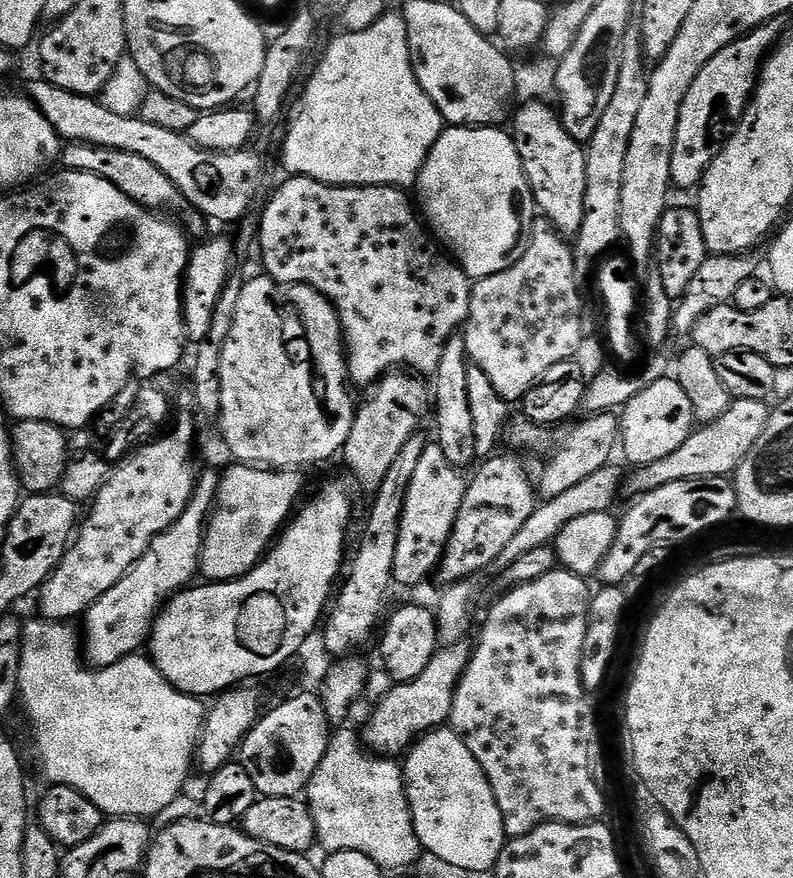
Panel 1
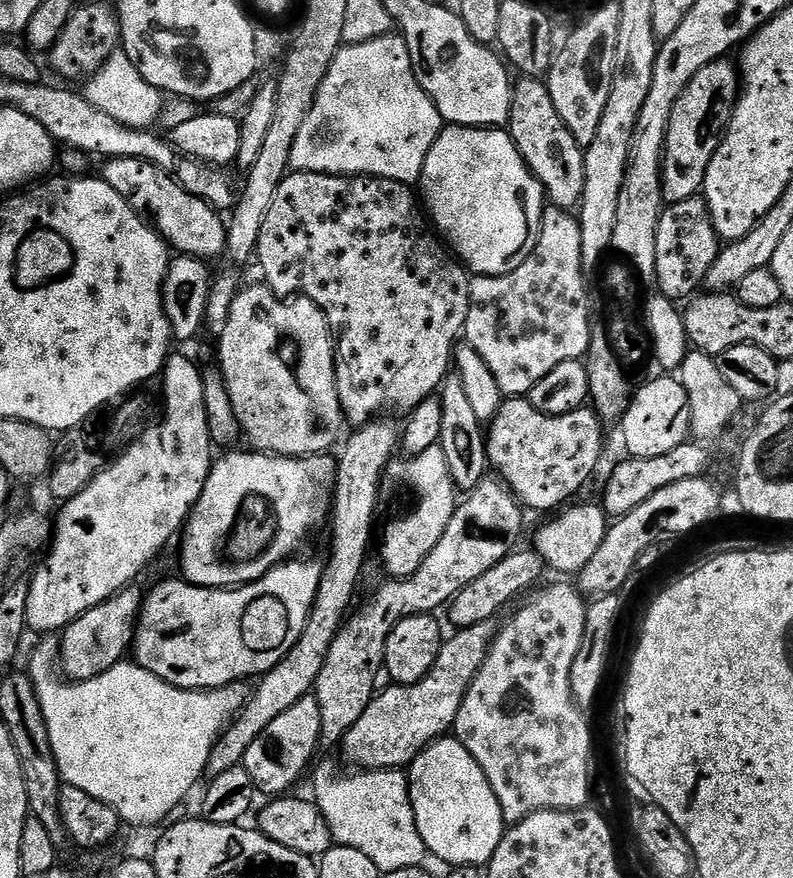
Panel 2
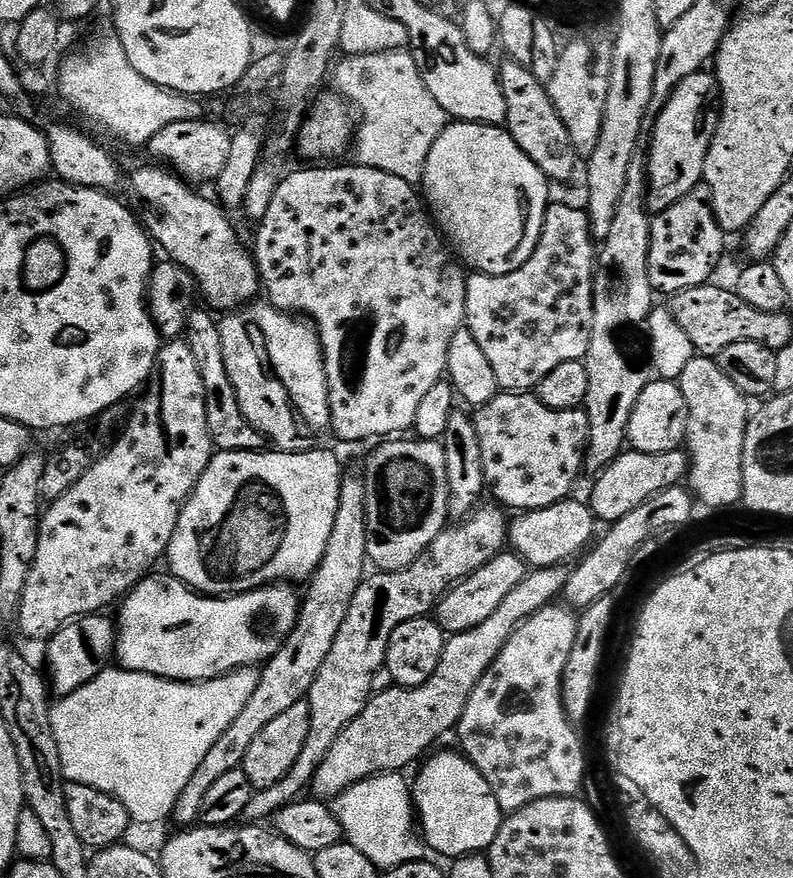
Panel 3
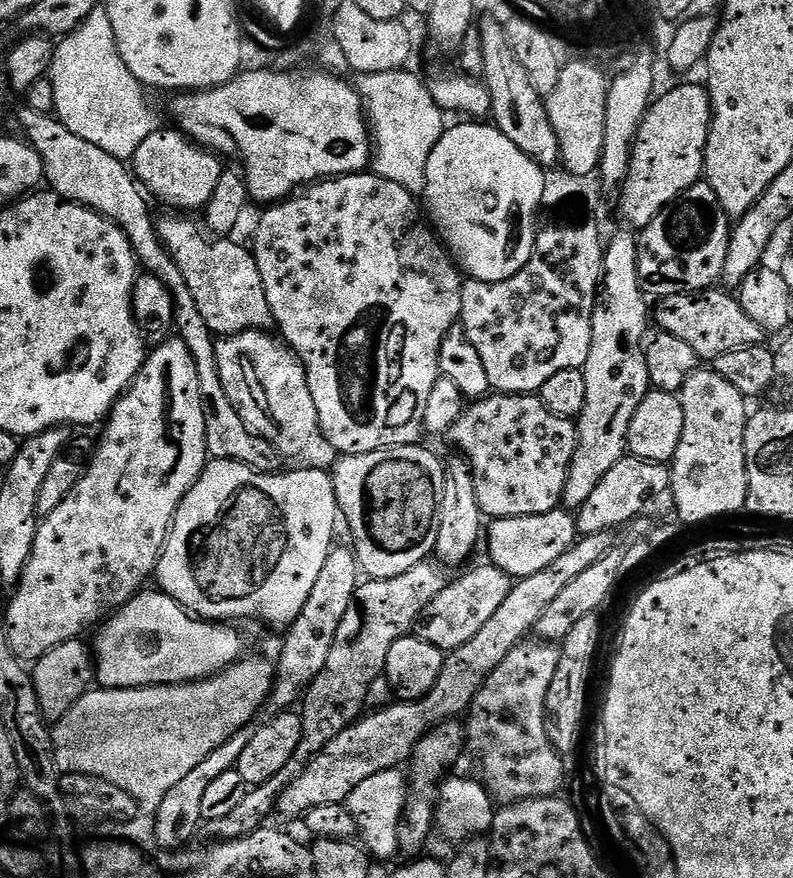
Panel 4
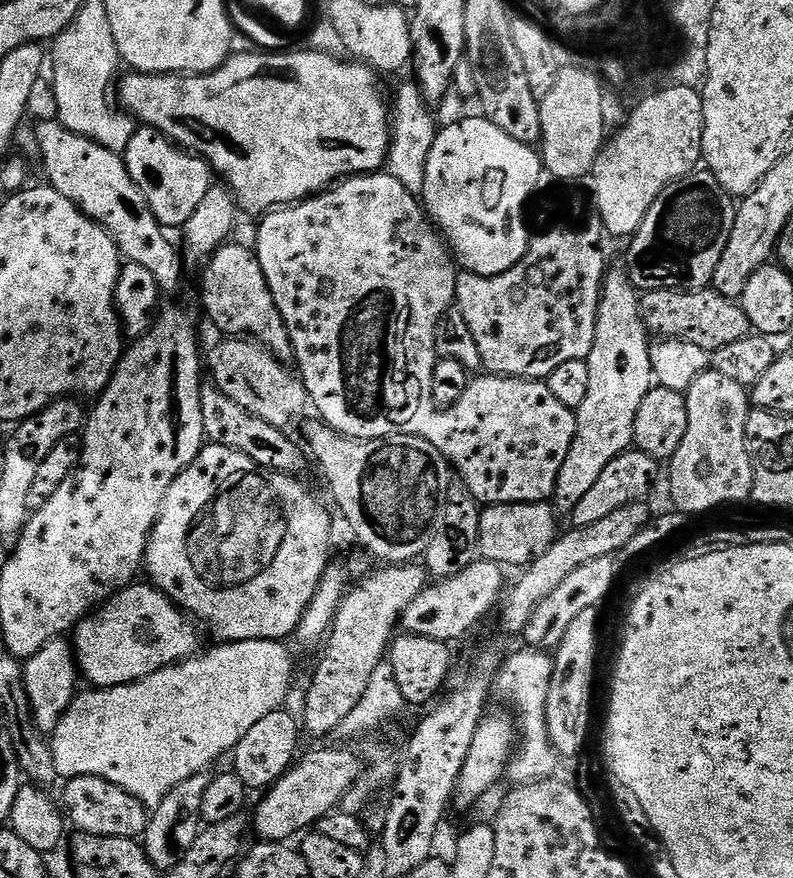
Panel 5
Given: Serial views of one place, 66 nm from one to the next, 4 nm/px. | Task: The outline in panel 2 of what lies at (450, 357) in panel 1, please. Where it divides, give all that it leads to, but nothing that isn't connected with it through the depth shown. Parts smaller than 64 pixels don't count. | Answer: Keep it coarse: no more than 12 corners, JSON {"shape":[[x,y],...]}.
{"shape":[[459,376],[439,389],[440,449],[467,494],[490,468],[486,428]]}

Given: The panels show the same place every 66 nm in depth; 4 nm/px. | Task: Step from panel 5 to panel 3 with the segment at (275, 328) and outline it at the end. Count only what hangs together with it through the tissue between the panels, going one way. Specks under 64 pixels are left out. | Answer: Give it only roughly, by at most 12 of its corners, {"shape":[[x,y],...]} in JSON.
{"shape":[[164,166],[128,180],[155,247],[207,307],[261,295],[229,213]]}

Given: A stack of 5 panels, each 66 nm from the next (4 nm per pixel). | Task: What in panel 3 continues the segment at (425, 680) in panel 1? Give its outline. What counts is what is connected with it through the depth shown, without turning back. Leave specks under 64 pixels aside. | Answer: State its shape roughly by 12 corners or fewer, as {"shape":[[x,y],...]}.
{"shape":[[529,571],[445,639],[417,688],[388,686],[334,738],[311,795],[403,773],[459,724],[512,631],[563,593]]}

